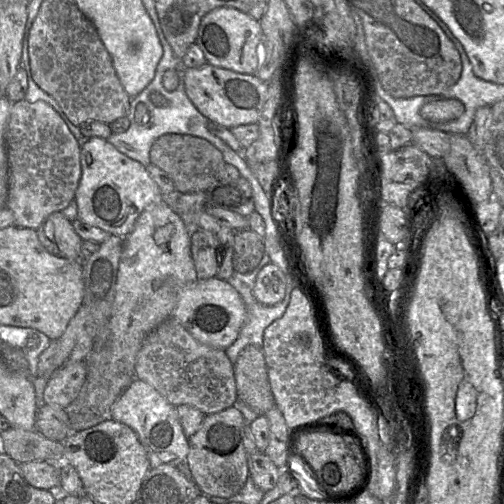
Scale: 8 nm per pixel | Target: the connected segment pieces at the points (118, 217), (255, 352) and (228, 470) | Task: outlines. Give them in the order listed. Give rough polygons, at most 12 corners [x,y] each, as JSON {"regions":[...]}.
{"regions":[[[101,137],[81,145],[77,219],[125,237],[163,202],[146,168]],[[261,347],[233,364],[238,399],[258,415],[275,406]],[[204,416],[185,462],[205,496],[229,498],[249,475],[245,420]]]}

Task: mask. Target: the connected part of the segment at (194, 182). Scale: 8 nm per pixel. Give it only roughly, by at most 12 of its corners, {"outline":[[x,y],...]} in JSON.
{"outline":[[167,133],[150,162],[178,193],[207,191],[226,165],[204,138]]}

